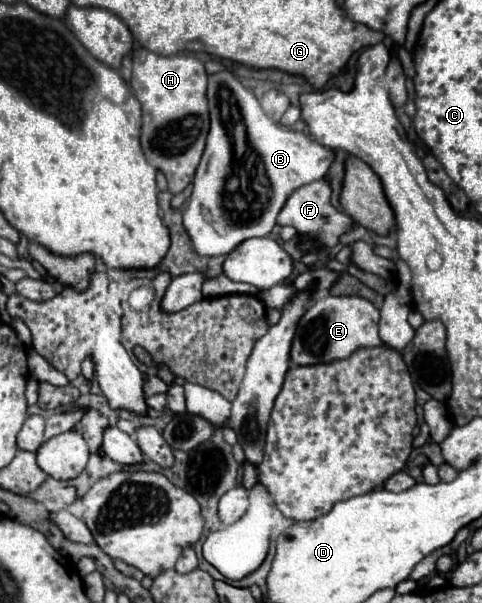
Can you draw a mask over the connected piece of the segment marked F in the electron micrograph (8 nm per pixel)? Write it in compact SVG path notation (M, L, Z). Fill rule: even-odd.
M312 182L308 186L302 186L300 190L296 190L296 194L292 194L292 198L288 198L284 210L278 214L278 224L296 228L296 232L300 236L316 240L324 248L334 248L338 238L344 232L348 232L348 228L350 228L348 224L354 224L354 222L348 214L342 214L338 208L334 208L330 204L330 190L324 184Z

